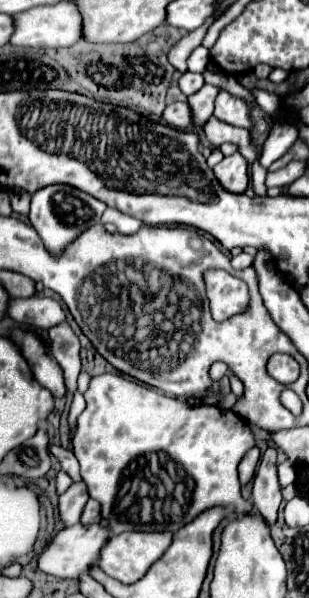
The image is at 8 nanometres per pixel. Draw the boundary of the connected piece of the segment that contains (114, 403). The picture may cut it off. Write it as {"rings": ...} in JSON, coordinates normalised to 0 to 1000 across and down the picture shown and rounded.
{"rings":[[[388,625],[304,629],[272,666],[278,682],[252,696],[233,746],[285,826],[324,839],[330,863],[350,870],[362,893],[395,893],[408,886],[570,890],[583,880],[621,873],[654,853],[686,846],[741,846],[777,863],[816,856],[816,843],[777,829],[764,783],[828,739],[803,709],[764,689],[667,676],[608,679],[583,666],[531,662],[460,639]]]}

